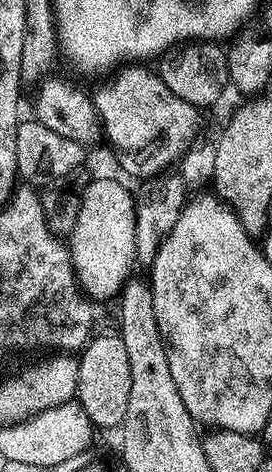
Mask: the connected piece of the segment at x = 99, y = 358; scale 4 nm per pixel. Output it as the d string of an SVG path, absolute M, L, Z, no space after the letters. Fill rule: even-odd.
M118 334L92 337L80 353L77 400L98 429L118 429L129 408L130 367L125 342Z

